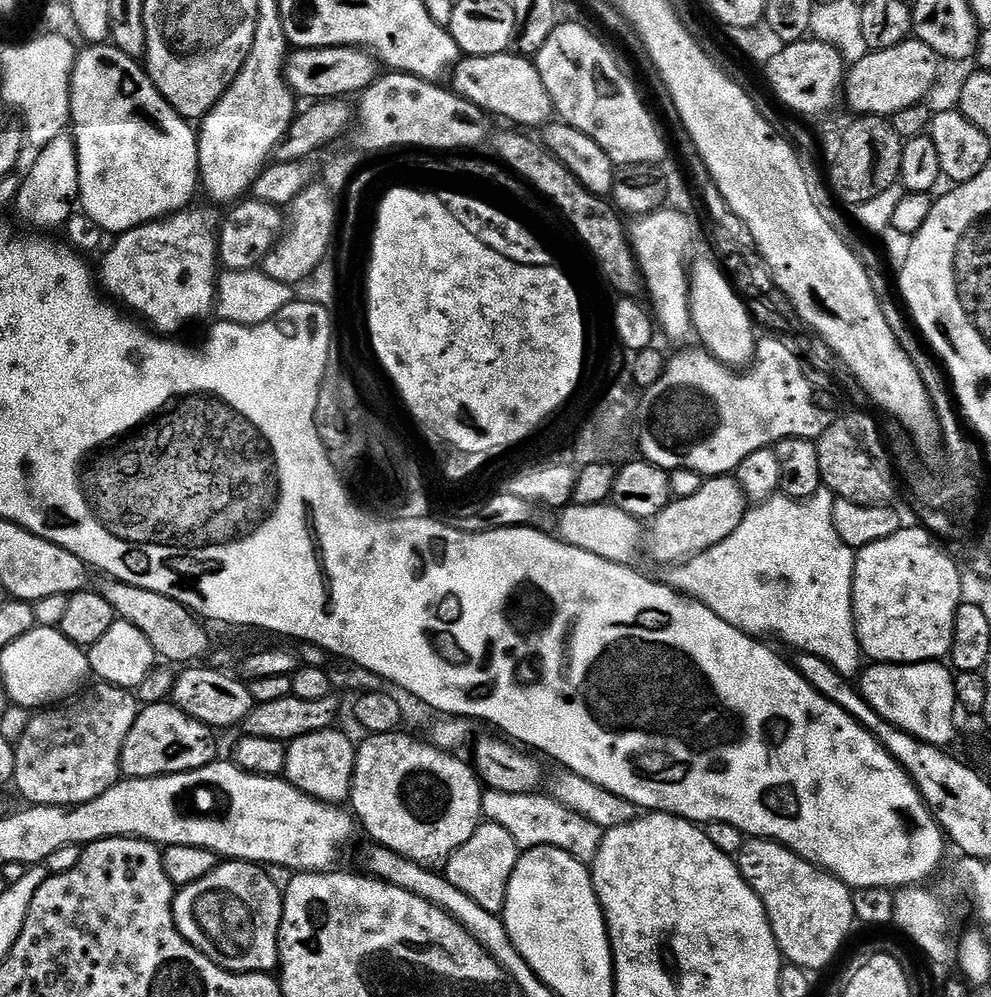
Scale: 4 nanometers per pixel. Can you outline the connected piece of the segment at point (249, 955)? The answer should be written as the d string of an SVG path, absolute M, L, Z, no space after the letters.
M207 875L203 880L195 880L192 884L183 885L182 890L174 896L172 915L176 928L189 940L203 956L210 958L218 966L222 966L231 972L268 972L271 964L275 965L278 960L278 924L275 919L268 918L260 925L262 914L254 910L251 904L243 900L243 897L235 897L222 889L212 875Z

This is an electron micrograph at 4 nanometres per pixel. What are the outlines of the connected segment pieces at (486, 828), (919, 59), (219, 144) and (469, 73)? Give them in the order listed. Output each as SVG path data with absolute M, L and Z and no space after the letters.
M480 822L466 842L458 845L443 861L442 875L478 906L499 913L504 907L504 895L508 892L508 879L512 876L517 855L518 847L514 838L502 826Z
M915 38L903 40L889 48L877 47L853 63L846 72L846 100L853 113L862 116L892 117L894 112L912 108L932 88L940 72L936 52Z
M259 42L251 45L243 64L220 93L220 99L204 113L199 121L200 128L198 124L198 180L203 191L204 188L208 191L209 198L220 204L231 205L253 187L262 172L261 160L265 152L277 136L288 131L298 112L297 101L284 83L281 65L264 53Z
M507 51L457 59L451 69L453 72L450 88L489 117L502 116L522 128L538 125L541 127L553 117L552 100L545 93L533 61L514 53Z

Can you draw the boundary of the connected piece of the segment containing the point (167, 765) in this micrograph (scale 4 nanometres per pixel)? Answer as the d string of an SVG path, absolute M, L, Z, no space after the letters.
M171 702L148 704L136 713L136 720L130 726L120 747L120 770L125 777L141 780L147 776L169 776L175 772L189 772L204 764L212 763L212 736L207 724L190 718L181 708Z

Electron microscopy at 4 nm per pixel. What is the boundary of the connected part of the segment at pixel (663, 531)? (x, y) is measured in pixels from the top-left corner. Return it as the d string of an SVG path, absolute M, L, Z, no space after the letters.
M723 475L707 479L700 489L689 498L670 502L647 525L641 535L641 547L658 564L674 564L712 548L724 541L741 525L748 511L748 500L735 477Z

